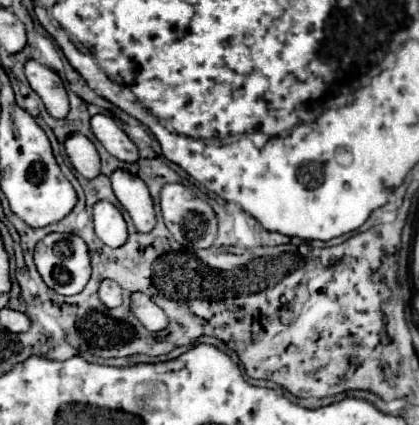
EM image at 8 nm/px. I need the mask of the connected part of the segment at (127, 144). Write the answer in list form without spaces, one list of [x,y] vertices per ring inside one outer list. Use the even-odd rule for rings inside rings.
[[[95,115],[91,119],[91,129],[95,133],[95,137],[103,143],[103,147],[117,157],[119,161],[125,163],[137,163],[139,159],[139,151],[135,147],[135,143],[127,137],[127,133],[107,115]]]

